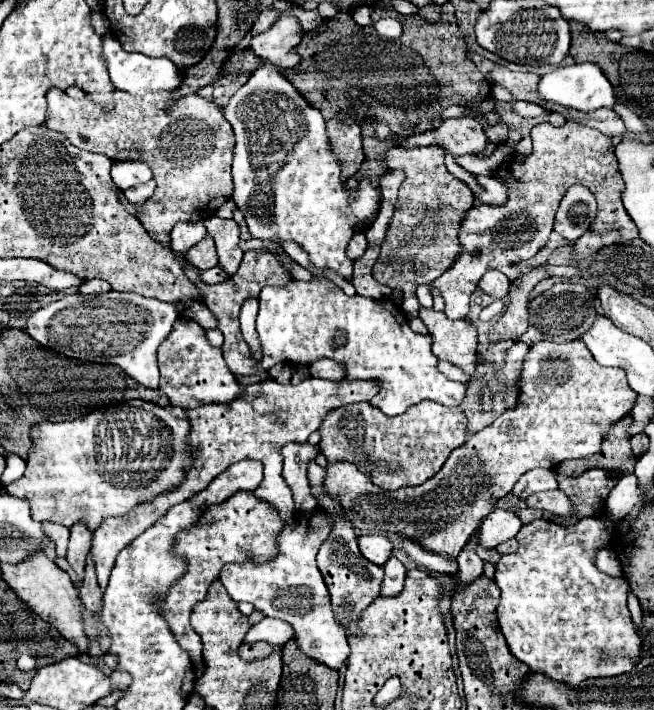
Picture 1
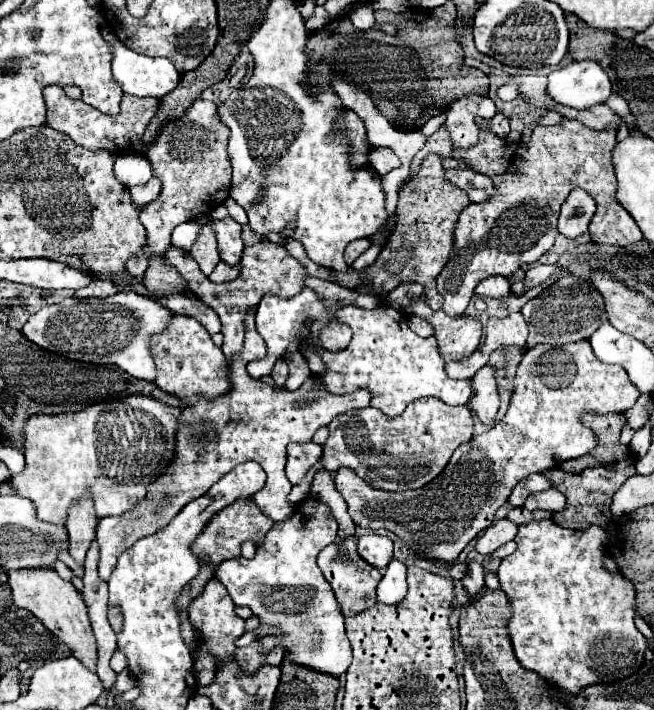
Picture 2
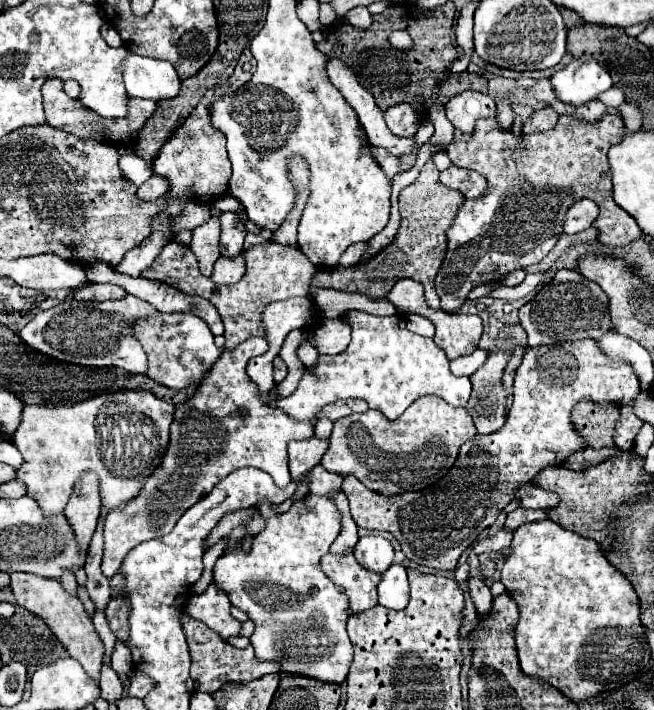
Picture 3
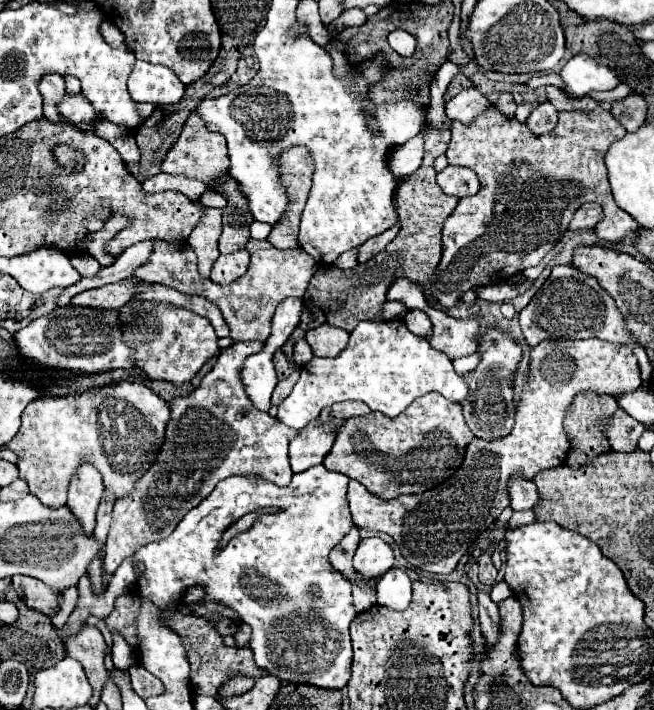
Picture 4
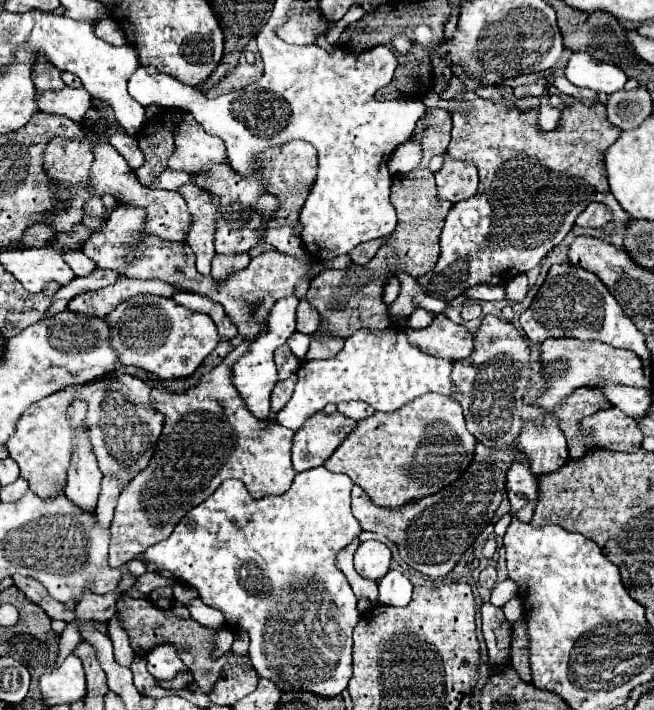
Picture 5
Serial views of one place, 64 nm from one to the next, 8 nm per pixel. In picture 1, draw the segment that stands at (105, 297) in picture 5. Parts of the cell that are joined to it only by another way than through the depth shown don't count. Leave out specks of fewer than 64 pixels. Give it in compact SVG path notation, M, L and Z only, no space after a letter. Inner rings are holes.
M94 278L90 282L84 282L78 288L80 294L104 294L104 292L110 292L110 290L112 290L110 284L106 284L106 280L98 280L98 278Z

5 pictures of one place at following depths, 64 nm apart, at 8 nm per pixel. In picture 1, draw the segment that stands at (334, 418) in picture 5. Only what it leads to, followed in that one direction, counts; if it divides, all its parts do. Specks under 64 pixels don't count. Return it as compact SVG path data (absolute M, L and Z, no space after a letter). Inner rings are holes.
M286 444L282 448L284 456L284 478L288 480L292 494L294 494L294 504L296 512L308 512L314 510L318 504L314 496L310 494L310 484L308 484L308 464L318 456L320 448L312 444Z

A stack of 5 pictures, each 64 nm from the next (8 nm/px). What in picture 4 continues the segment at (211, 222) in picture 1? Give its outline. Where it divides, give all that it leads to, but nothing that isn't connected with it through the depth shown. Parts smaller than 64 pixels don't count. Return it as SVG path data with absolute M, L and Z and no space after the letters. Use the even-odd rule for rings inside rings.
M226 172L220 180L220 194L228 200L228 206L222 208L222 234L218 240L220 254L230 254L246 248L250 240L250 224L254 222L248 208L248 200L236 180ZM230 214L230 218L229 215Z

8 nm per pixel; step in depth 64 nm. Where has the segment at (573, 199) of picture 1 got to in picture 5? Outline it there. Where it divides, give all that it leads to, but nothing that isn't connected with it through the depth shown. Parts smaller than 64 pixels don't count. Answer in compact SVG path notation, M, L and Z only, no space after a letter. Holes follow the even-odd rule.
M588 204L586 210L578 216L576 224L578 226L590 226L590 228L598 228L604 226L612 220L612 210L606 204Z

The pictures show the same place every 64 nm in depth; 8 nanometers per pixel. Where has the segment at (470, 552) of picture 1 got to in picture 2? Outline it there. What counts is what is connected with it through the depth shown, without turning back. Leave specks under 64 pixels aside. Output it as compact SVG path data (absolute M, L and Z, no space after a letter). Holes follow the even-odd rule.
M470 564L468 566L468 574L464 576L462 580L464 588L468 590L468 594L476 600L478 596L482 596L486 584L484 584L484 570L482 570L482 564Z

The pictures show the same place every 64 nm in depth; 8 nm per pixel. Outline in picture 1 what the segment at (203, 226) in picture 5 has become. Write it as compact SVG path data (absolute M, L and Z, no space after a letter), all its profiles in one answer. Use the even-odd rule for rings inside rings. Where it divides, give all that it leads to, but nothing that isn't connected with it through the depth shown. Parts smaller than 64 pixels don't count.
M206 234L196 246L192 246L186 252L186 260L192 262L196 268L200 270L210 270L214 266L218 266L218 256L216 256L216 248L214 248L214 240Z

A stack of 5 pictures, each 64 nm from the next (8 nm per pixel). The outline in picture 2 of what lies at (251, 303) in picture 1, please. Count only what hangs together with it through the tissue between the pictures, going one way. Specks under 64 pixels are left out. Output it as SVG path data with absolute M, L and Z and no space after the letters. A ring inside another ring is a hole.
M254 312L246 314L246 340L238 356L226 362L230 392L218 396L214 400L198 400L198 404L190 404L182 408L182 416L178 418L180 426L176 432L176 452L166 468L156 480L150 482L146 496L128 512L120 516L106 516L98 522L96 540L100 544L100 578L108 580L112 570L116 568L118 556L134 546L140 538L156 534L164 530L170 520L192 500L204 496L212 484L216 484L224 474L228 474L236 464L254 460L268 474L268 484L253 496L257 506L266 512L268 518L282 522L286 520L294 506L288 502L290 480L286 478L286 446L290 442L308 442L320 426L330 424L336 416L346 414L354 408L366 408L370 402L368 392L350 392L346 396L330 396L324 394L314 400L306 408L294 408L294 400L306 396L314 390L312 382L304 382L296 392L286 392L278 386L264 384L254 380L246 372L246 364L250 360L258 360L266 354L266 344L262 336L254 328Z

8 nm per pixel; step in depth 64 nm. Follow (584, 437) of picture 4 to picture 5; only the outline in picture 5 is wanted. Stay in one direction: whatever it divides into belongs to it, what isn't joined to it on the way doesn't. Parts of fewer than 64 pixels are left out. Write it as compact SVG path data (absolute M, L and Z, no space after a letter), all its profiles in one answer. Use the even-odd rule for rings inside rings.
M578 388L574 390L562 404L556 408L556 416L560 422L560 430L564 432L568 440L568 452L570 458L578 460L586 452L594 450L586 446L586 438L578 432L578 422L590 414L594 414L600 408L610 408L610 402L594 388Z

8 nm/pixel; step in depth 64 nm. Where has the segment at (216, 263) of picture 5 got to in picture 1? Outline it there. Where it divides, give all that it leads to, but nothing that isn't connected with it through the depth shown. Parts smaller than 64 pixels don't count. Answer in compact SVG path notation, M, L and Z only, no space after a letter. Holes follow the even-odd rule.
M214 266L214 268L210 268L210 270L206 270L206 272L200 272L200 276L202 276L202 280L206 282L206 284L216 284L216 282L224 282L226 278L230 278L220 266Z

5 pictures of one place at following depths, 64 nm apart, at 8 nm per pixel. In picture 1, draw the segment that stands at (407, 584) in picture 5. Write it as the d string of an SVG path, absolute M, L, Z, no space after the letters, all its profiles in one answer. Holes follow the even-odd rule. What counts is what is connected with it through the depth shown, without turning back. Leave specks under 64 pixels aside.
M392 556L386 564L384 564L384 580L382 580L382 588L380 588L380 596L398 596L404 588L404 578L406 578L406 568L404 564Z

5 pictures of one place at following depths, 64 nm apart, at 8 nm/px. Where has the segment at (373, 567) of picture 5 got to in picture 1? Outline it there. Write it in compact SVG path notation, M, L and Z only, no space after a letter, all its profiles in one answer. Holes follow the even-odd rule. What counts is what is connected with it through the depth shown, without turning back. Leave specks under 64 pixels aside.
M384 534L360 536L358 546L360 546L362 556L378 566L384 566L388 562L388 558L392 556L392 542Z

